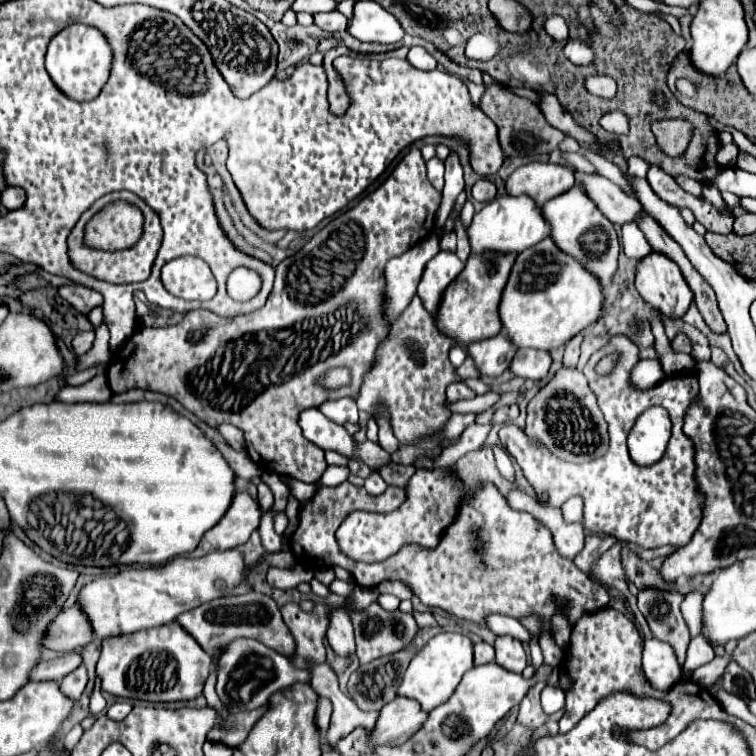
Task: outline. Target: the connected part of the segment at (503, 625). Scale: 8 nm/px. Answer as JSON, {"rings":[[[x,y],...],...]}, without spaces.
{"rings":[[[490,615],[486,619],[486,625],[490,627],[490,631],[494,631],[496,635],[508,635],[508,637],[514,637],[522,643],[530,643],[532,639],[532,633],[516,619],[512,617],[504,617],[504,615]]]}

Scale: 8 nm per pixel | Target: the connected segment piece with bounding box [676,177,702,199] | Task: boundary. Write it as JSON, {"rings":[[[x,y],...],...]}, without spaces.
{"rings":[[[676,177],[676,181],[678,181],[678,185],[680,185],[684,191],[688,191],[688,193],[692,193],[694,197],[702,199],[702,185],[700,185],[698,181],[688,179],[688,177]]]}

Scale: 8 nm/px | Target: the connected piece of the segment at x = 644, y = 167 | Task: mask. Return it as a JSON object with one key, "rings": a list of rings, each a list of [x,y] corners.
{"rings":[[[640,157],[630,159],[628,165],[630,165],[630,173],[634,173],[634,177],[646,177],[646,173],[648,173],[648,169],[650,169],[650,165],[648,165],[646,161],[642,161]]]}

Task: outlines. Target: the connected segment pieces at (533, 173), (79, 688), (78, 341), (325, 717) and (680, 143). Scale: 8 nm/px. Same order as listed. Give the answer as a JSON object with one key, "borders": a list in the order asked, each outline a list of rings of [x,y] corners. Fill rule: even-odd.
{"borders":[[[[526,163],[506,179],[508,195],[528,195],[538,207],[574,187],[574,171],[554,163]]],[[[80,665],[78,669],[74,669],[72,673],[68,673],[62,681],[60,681],[60,689],[66,697],[72,697],[72,701],[76,703],[80,699],[80,695],[84,693],[88,683],[88,675],[86,675],[86,667]]],[[[80,331],[74,341],[72,341],[72,349],[76,355],[84,355],[94,343],[94,331]]],[[[322,697],[322,699],[318,701],[318,711],[316,711],[316,725],[318,725],[318,729],[320,729],[322,733],[328,729],[330,715],[332,715],[332,705]]],[[[662,119],[662,121],[654,121],[652,133],[656,137],[656,143],[666,155],[678,157],[688,149],[688,143],[694,135],[694,127],[688,121]]]]}

